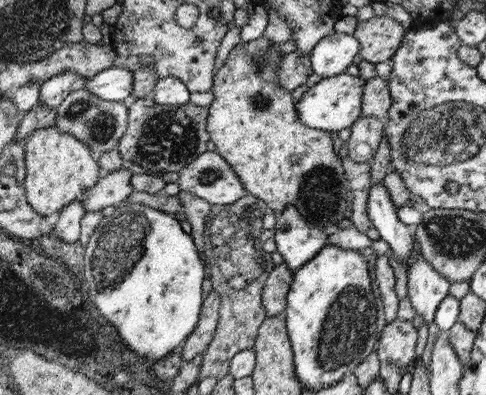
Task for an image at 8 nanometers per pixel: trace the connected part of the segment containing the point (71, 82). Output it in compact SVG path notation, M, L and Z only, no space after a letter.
M61 71L41 83L37 102L53 110L68 93L83 88L85 82L86 79L75 75L73 71L65 71L65 73Z

